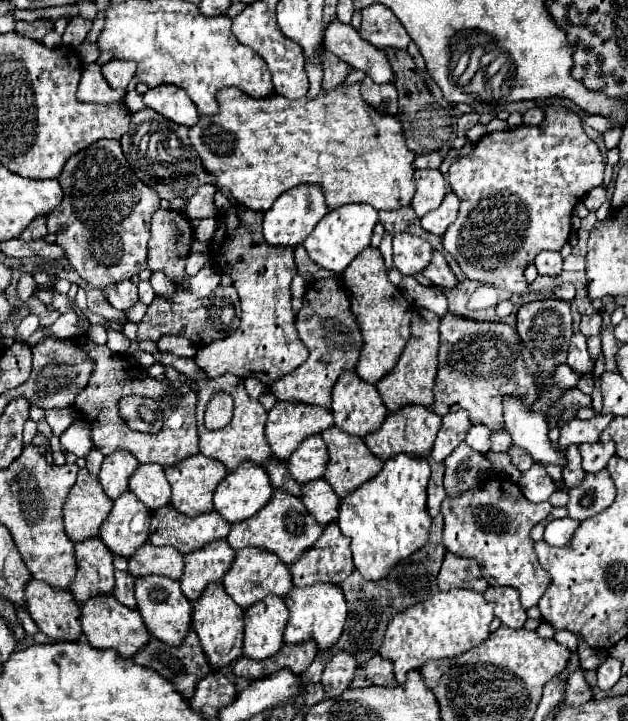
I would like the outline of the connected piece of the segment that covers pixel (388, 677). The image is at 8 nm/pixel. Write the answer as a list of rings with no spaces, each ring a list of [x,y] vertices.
[[[379,654],[374,655],[372,659],[368,659],[366,663],[360,665],[360,669],[366,673],[366,679],[372,685],[384,685],[384,687],[394,687],[396,679],[394,679],[394,669],[392,663]]]

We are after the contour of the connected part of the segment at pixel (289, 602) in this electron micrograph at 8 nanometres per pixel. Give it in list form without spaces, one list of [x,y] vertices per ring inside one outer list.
[[[314,583],[310,587],[294,585],[288,591],[288,595],[284,597],[284,603],[290,611],[290,619],[288,619],[288,625],[284,631],[284,641],[302,643],[306,639],[314,639],[318,643],[318,651],[324,651],[338,641],[338,637],[344,629],[346,613],[348,613],[342,589],[338,585],[332,585],[332,583]]]

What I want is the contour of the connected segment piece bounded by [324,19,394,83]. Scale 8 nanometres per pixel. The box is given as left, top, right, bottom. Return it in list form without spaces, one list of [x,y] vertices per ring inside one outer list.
[[[334,19],[324,31],[324,45],[344,63],[362,69],[374,83],[392,83],[394,73],[386,53],[364,41],[352,25]]]

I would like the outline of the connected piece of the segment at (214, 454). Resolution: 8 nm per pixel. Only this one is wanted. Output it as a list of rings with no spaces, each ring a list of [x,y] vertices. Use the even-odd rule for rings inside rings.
[[[224,375],[220,379],[210,379],[210,377],[200,377],[196,379],[198,385],[198,403],[196,403],[196,419],[198,419],[198,437],[200,437],[200,453],[204,453],[206,457],[218,459],[222,461],[230,471],[236,469],[242,461],[254,461],[258,465],[262,465],[272,453],[270,453],[270,445],[264,437],[264,423],[266,423],[266,409],[248,397],[246,389],[244,389],[244,379],[240,379],[238,375]],[[216,391],[228,391],[234,397],[234,417],[232,421],[220,429],[220,431],[208,431],[204,427],[204,409],[206,403],[210,401],[210,395]]]

